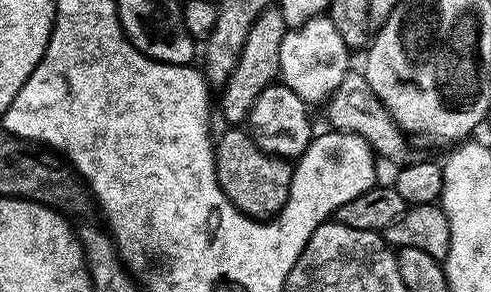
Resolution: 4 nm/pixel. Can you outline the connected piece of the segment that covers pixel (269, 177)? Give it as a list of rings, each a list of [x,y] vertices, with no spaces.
[[[233,125],[215,139],[217,176],[223,193],[245,215],[268,221],[284,211],[293,180],[294,164],[277,155],[269,155],[254,141],[252,134]]]

